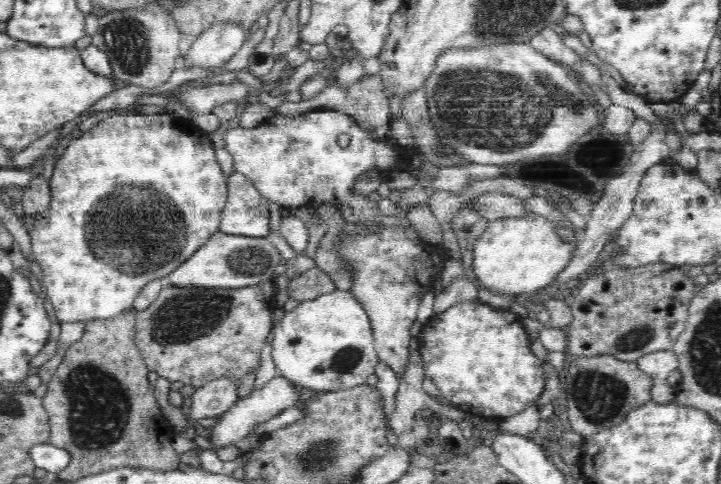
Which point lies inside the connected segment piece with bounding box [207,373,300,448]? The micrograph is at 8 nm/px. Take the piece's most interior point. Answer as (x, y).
(279, 393)

